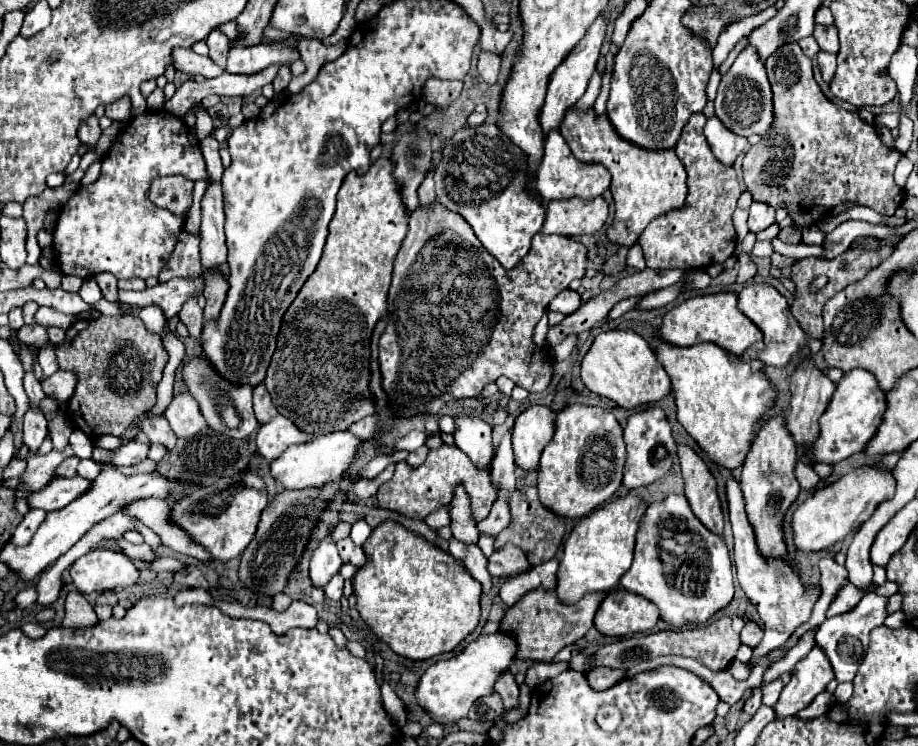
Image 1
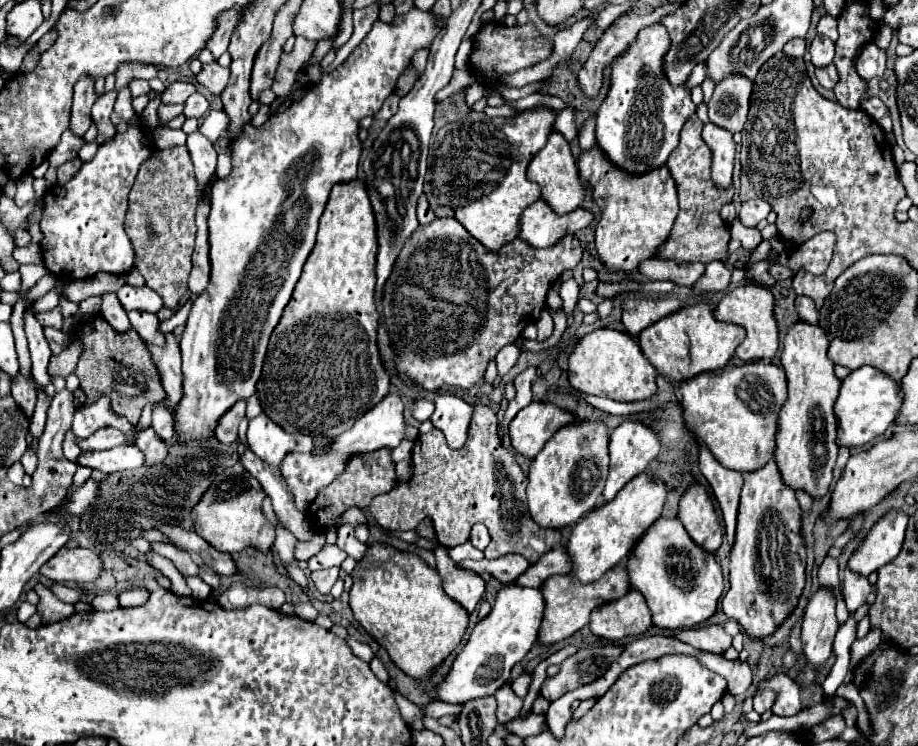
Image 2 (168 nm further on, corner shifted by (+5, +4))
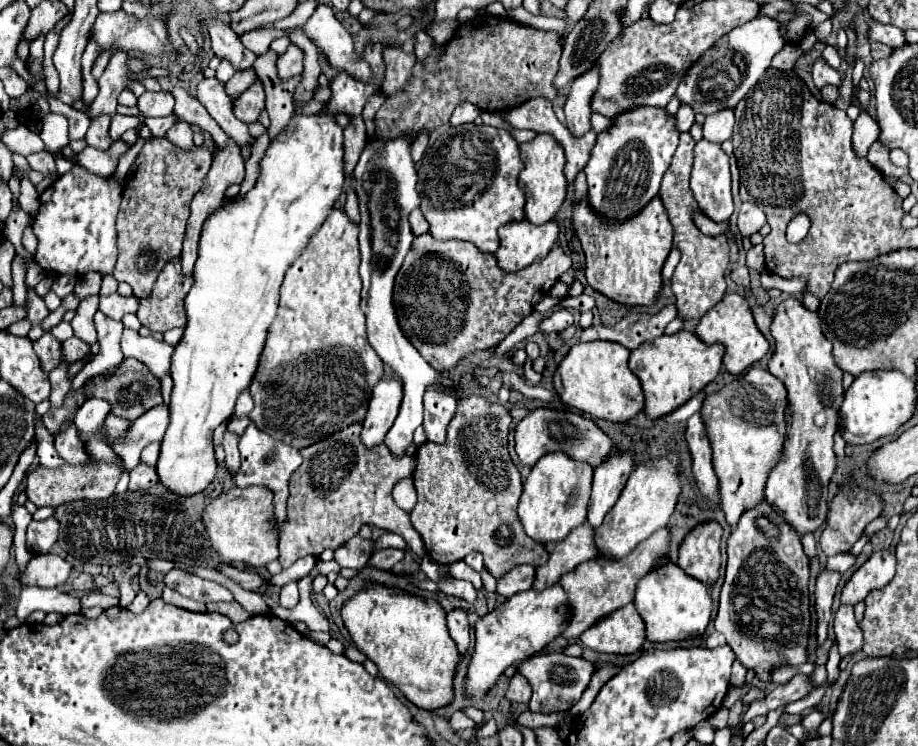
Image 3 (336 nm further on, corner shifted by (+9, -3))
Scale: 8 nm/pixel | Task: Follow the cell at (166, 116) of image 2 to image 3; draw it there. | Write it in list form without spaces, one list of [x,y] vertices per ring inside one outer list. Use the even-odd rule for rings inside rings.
[[[178,87],[173,88],[170,93],[175,99],[175,113],[179,117],[183,117],[185,121],[195,123],[197,127],[207,131],[213,137],[217,147],[225,147],[227,145],[229,137],[225,137],[225,133],[221,133],[221,127],[209,117],[207,109],[197,99],[193,99],[191,95],[187,94],[186,90]]]

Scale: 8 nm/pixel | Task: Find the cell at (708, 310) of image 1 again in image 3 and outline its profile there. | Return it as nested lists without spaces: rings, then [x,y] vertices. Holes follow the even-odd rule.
[[[689,331],[661,335],[631,351],[629,369],[641,381],[645,393],[645,415],[651,419],[665,417],[687,403],[693,395],[703,391],[711,381],[715,381],[721,369],[723,351],[723,345],[705,345],[695,333]]]

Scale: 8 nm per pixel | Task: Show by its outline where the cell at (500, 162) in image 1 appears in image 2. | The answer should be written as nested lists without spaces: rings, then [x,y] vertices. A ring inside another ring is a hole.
[[[539,104],[511,118],[487,118],[483,112],[469,112],[467,118],[445,124],[437,132],[429,152],[429,174],[425,178],[425,196],[435,216],[451,216],[459,220],[471,236],[491,252],[499,252],[505,244],[519,238],[523,210],[541,198],[541,188],[525,176],[527,164],[545,146],[549,132],[553,132],[555,118],[557,112],[551,106]]]

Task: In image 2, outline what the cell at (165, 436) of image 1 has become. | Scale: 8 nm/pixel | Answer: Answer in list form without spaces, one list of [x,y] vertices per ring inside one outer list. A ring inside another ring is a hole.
[[[147,428],[143,430],[143,434],[137,436],[137,442],[135,442],[143,452],[145,452],[145,464],[157,464],[165,458],[167,454],[167,444],[165,440],[161,440],[157,436],[157,432],[153,428]]]

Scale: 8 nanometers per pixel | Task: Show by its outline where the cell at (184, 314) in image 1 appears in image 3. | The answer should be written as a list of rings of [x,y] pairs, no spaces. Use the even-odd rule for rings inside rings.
[[[165,137],[145,141],[141,153],[135,157],[125,177],[123,201],[117,213],[119,257],[113,269],[113,277],[129,283],[135,297],[149,295],[163,265],[173,257],[179,257],[189,219],[189,205],[201,189],[209,167],[211,151],[207,147],[179,149]]]

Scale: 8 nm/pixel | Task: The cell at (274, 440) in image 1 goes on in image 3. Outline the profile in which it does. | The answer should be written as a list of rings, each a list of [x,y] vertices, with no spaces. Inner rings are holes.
[[[253,423],[245,429],[239,441],[239,453],[241,453],[241,467],[231,479],[237,487],[251,487],[251,485],[263,485],[275,491],[275,517],[277,517],[277,529],[281,527],[281,521],[285,519],[285,501],[289,497],[289,477],[291,473],[301,465],[301,453],[295,447],[289,447],[281,441],[271,439],[267,433],[259,431]]]

